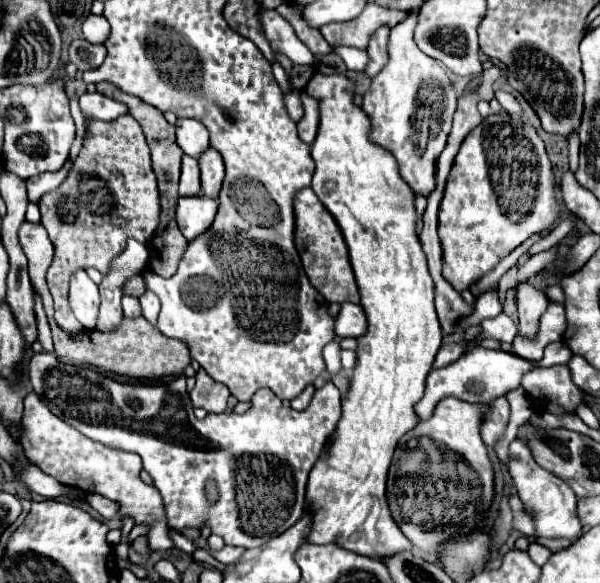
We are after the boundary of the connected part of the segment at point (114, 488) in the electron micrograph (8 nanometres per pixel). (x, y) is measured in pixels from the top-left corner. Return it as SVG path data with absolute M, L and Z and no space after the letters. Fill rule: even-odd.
M29 392L23 400L25 404L25 412L23 412L23 434L21 434L21 446L25 450L25 456L29 458L29 462L33 462L35 466L39 466L45 474L57 478L61 484L65 486L73 486L77 490L83 490L85 494L91 494L91 492L97 492L113 502L119 504L119 518L133 518L135 524L145 524L149 526L149 532L147 532L147 540L149 540L149 546L153 550L171 550L175 548L171 536L169 536L169 526L167 526L167 516L165 516L165 506L163 506L163 500L161 500L161 494L155 486L149 486L145 484L141 478L139 478L139 472L141 472L141 458L133 452L123 452L123 450L115 450L115 448L107 448L103 446L101 442L93 442L89 438L85 438L79 430L75 430L73 426L69 426L67 422L63 422L61 418L57 418L39 398L35 392Z

